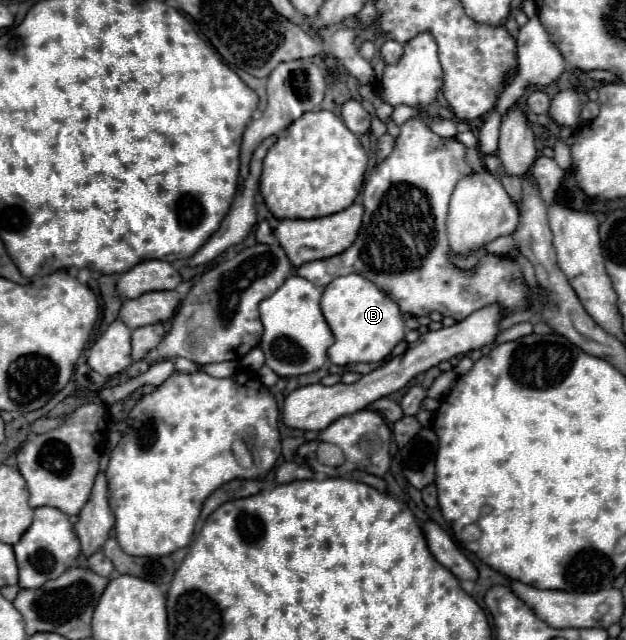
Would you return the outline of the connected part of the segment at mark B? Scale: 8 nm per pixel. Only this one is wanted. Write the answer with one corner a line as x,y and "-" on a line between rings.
357,273
337,277
325,287
321,311
335,335
335,343
327,351
333,365
379,363
405,337
405,323
399,307
381,289

